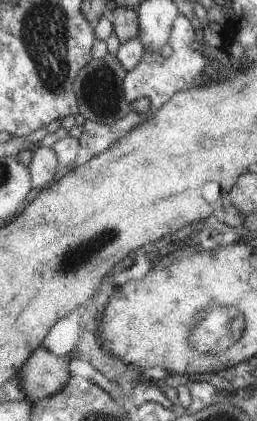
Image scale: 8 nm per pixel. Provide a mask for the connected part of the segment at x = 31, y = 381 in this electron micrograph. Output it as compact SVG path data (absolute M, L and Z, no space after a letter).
M42 346L19 371L17 379L31 404L60 393L70 381L71 358L50 353Z

